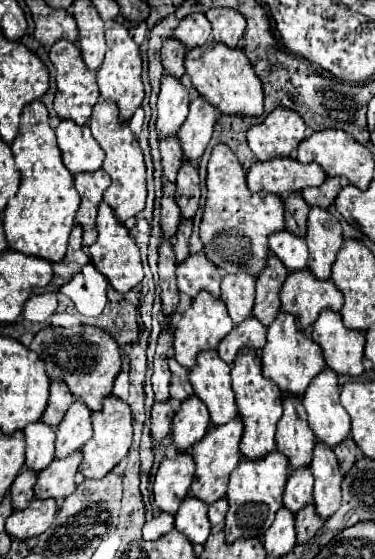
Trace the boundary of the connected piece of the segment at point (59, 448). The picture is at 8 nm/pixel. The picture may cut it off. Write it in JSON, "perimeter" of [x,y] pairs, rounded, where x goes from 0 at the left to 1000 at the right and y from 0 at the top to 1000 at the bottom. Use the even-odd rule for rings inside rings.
{"perimeter":[[[197,717],[165,750],[165,757],[149,764],[149,807],[144,821],[171,821],[197,807],[213,807],[219,796],[245,778],[245,753],[240,753],[240,732],[224,728],[224,721]]]}

